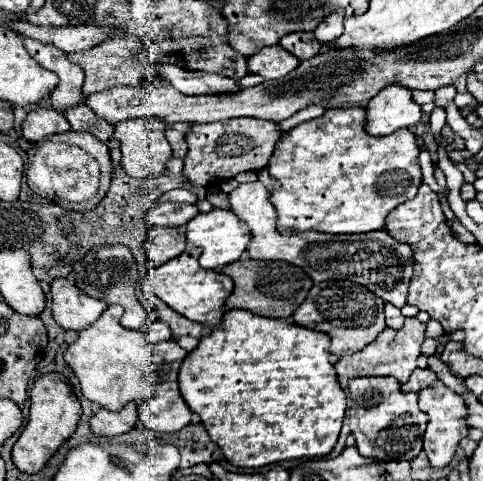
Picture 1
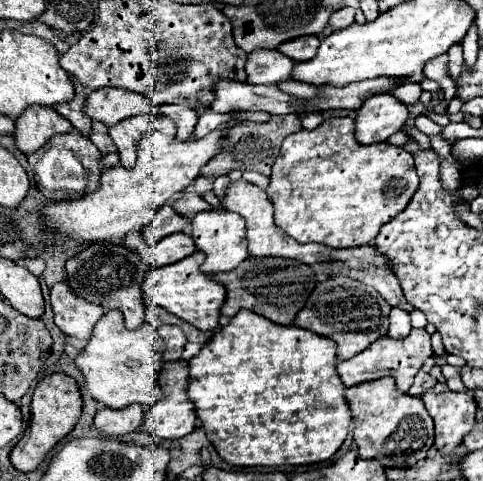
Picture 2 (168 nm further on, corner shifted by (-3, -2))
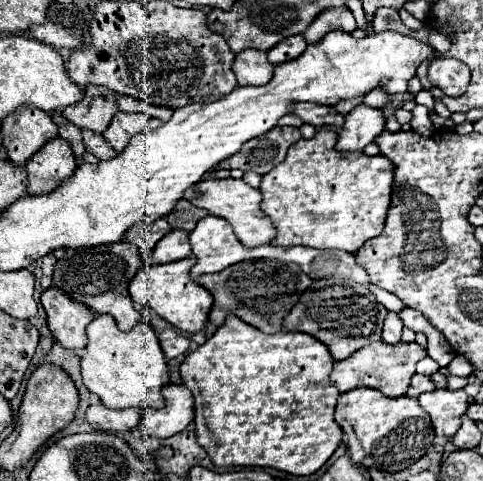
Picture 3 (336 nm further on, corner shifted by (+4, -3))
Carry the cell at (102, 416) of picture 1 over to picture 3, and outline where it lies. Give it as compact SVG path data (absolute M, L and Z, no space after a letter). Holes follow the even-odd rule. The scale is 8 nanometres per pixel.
M103 403L99 405L91 405L87 409L87 421L95 431L107 431L107 433L123 433L123 431L131 431L133 427L139 425L141 419L141 411L137 407L129 407L129 409L107 409L103 407Z

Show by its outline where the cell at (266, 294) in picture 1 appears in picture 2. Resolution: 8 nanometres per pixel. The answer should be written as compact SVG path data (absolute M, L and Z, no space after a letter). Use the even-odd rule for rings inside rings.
M246 258L238 268L230 272L218 272L212 276L226 288L226 302L222 314L232 318L240 308L248 308L274 324L292 324L294 316L304 308L310 292L316 286L316 276L310 266L298 260L286 258Z

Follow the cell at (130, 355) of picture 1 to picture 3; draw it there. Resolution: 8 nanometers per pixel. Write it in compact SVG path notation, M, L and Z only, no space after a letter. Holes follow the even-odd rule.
M97 315L87 325L87 347L81 357L83 385L95 393L109 409L139 407L143 411L161 409L165 399L161 387L169 383L167 361L157 335L149 323L137 323L131 331L121 331L111 315Z

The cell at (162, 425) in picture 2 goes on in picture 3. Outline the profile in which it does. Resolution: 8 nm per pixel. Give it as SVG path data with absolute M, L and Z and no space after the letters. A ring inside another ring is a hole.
M169 383L163 387L163 397L163 409L145 411L141 415L139 429L143 435L167 439L181 433L193 421L193 395L189 389Z

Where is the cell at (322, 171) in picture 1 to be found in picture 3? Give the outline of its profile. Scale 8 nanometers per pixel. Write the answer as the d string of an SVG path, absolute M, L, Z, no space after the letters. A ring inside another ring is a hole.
M321 127L315 137L299 139L289 147L285 161L261 179L261 209L277 229L273 245L305 245L355 253L367 239L383 231L393 193L393 163L385 155L369 157L359 151L337 151L335 143L337 133Z

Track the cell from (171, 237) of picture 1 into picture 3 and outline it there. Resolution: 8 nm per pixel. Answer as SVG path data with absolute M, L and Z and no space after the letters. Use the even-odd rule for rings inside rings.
M181 229L169 231L169 235L165 235L165 239L161 239L161 243L157 243L153 251L155 263L171 263L177 259L185 259L189 255L191 255L189 233Z

